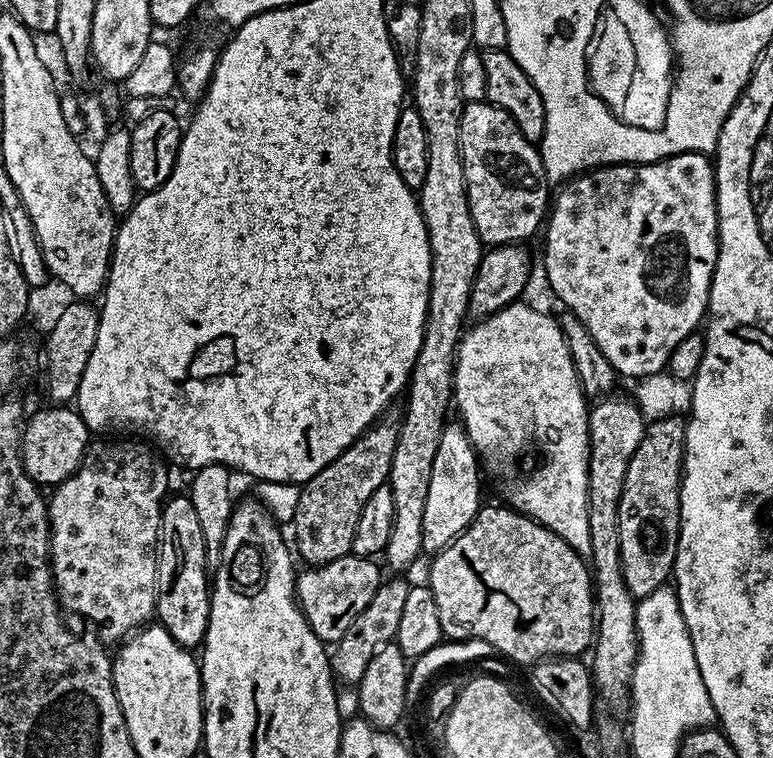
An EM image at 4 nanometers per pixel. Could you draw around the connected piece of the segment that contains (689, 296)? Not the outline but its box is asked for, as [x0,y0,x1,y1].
[544,152,720,378]

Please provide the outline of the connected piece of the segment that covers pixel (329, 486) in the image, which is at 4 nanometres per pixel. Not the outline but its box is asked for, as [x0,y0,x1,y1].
[294,411,402,566]

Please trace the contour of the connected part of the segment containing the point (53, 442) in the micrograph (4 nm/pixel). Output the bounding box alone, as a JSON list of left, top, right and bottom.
[20,406,90,486]

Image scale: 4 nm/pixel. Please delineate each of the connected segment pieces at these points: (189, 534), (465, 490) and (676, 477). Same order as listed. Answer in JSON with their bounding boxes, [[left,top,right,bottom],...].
[[154,494,212,650],[422,422,481,554],[618,415,685,598]]

